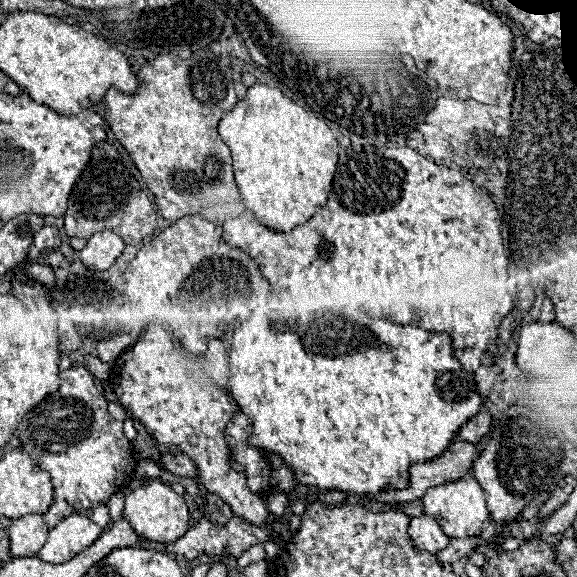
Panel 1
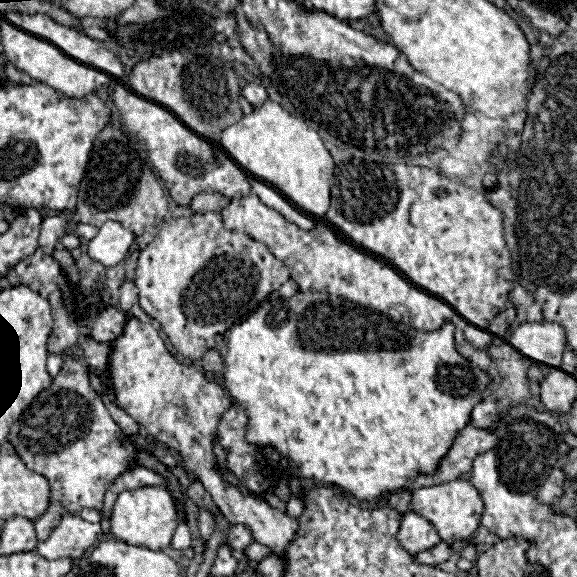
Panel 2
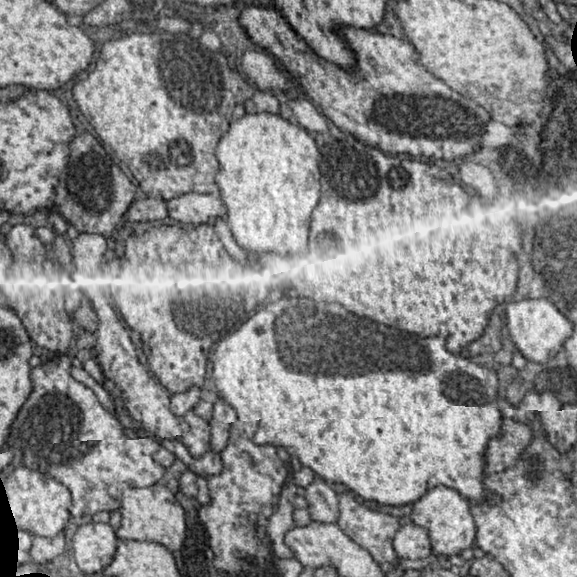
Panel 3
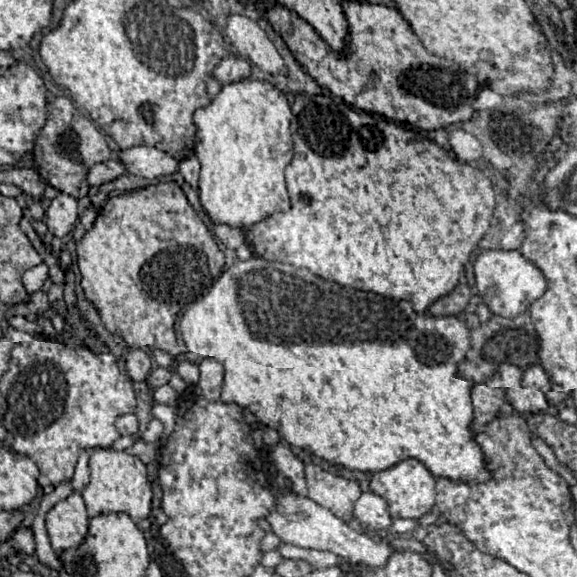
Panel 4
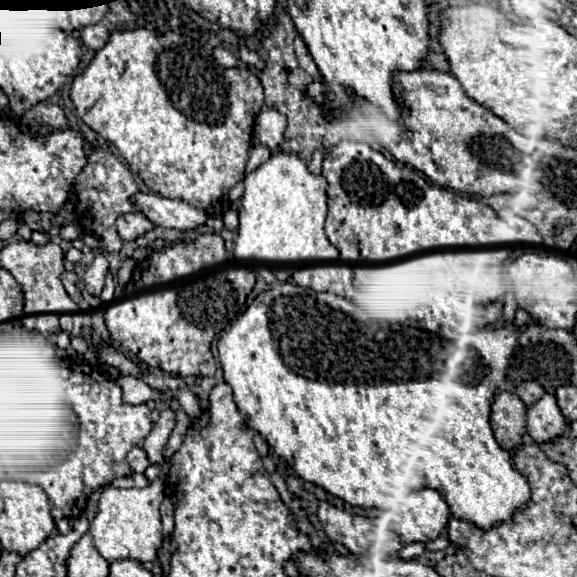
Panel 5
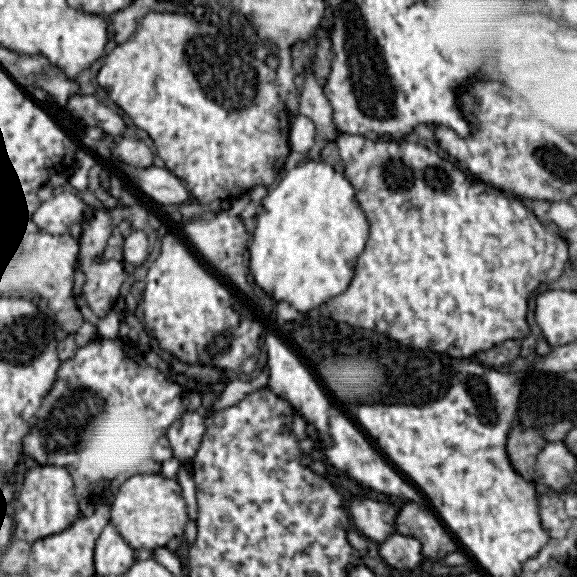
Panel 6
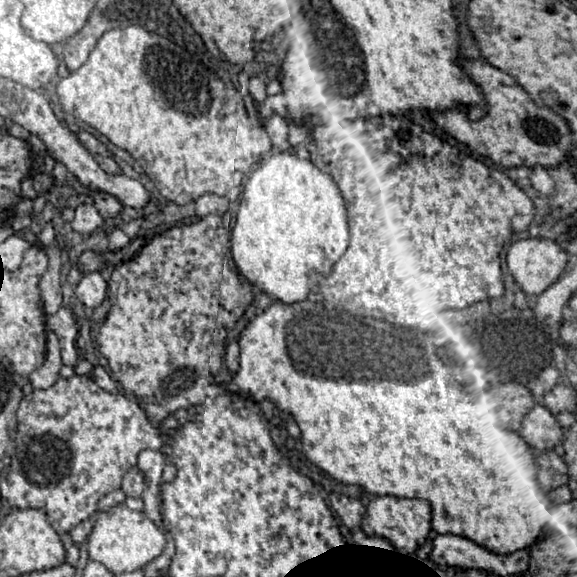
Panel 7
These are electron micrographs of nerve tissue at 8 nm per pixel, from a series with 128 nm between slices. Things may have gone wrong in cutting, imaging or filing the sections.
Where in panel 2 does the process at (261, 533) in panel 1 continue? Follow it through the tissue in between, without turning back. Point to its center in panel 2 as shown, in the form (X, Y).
(240, 538)

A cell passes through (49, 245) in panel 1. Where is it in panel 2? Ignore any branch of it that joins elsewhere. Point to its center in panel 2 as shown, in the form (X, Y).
(39, 270)

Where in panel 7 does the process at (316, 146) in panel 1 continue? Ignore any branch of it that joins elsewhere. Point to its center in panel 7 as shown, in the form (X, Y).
(292, 225)

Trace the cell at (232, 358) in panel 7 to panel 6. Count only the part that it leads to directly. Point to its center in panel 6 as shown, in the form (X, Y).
(233, 394)

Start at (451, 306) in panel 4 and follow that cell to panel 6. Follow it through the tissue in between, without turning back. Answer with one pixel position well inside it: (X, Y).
(502, 355)

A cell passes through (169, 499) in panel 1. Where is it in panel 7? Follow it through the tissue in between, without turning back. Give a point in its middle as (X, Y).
(125, 540)

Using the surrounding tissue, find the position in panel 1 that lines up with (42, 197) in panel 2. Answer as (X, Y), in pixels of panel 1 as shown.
(29, 206)

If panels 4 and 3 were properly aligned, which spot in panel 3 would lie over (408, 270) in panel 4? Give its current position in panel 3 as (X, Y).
(441, 307)

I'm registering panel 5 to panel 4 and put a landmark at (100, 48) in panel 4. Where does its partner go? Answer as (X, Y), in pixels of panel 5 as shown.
(140, 97)

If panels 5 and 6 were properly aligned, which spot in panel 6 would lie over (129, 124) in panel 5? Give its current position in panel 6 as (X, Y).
(161, 112)

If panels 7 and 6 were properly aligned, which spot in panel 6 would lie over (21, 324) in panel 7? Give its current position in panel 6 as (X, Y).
(58, 281)

